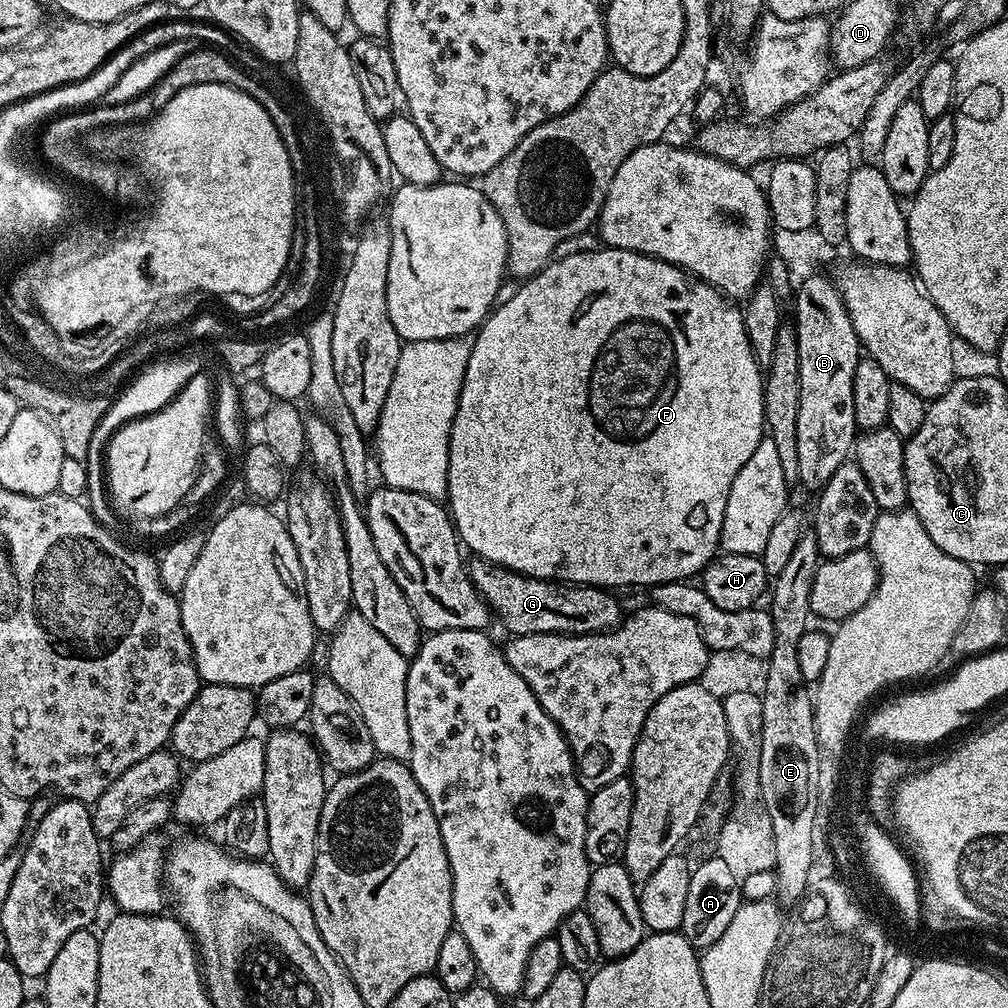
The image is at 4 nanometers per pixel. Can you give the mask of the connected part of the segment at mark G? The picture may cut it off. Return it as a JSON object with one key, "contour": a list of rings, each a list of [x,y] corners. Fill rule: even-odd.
{"contour":[[[479,558],[469,559],[466,567],[472,584],[480,591],[480,597],[488,604],[495,619],[500,619],[509,628],[512,636],[543,632],[585,636],[595,632],[610,632],[622,623],[620,604],[609,589],[539,580]]]}

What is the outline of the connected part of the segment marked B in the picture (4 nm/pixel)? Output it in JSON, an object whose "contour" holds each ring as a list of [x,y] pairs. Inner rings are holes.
{"contour":[[[822,274],[812,275],[794,297],[801,376],[797,420],[799,483],[819,490],[830,482],[830,474],[849,459],[858,435],[854,422],[854,366],[862,359],[862,345],[835,283],[832,285]]]}

